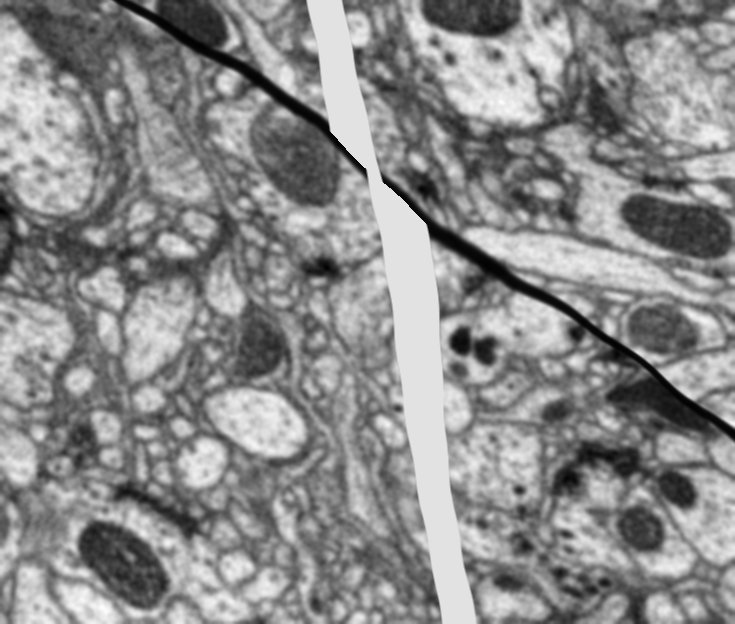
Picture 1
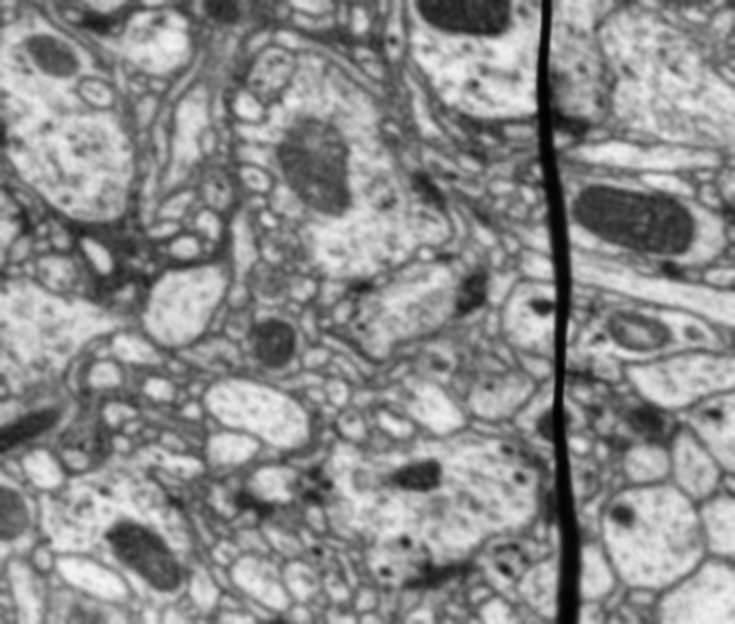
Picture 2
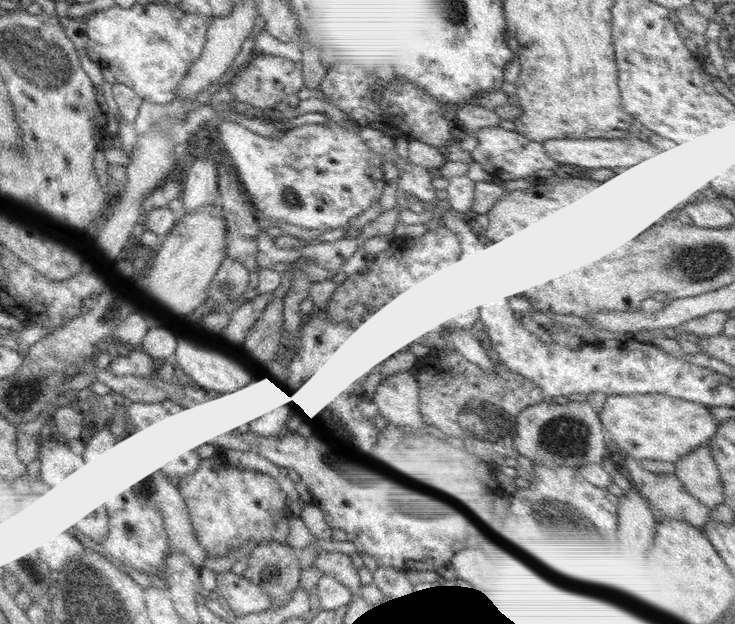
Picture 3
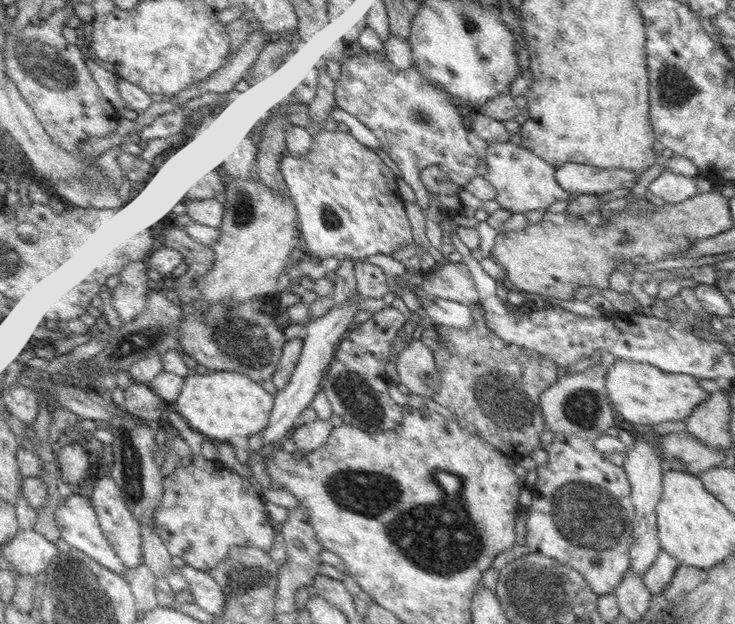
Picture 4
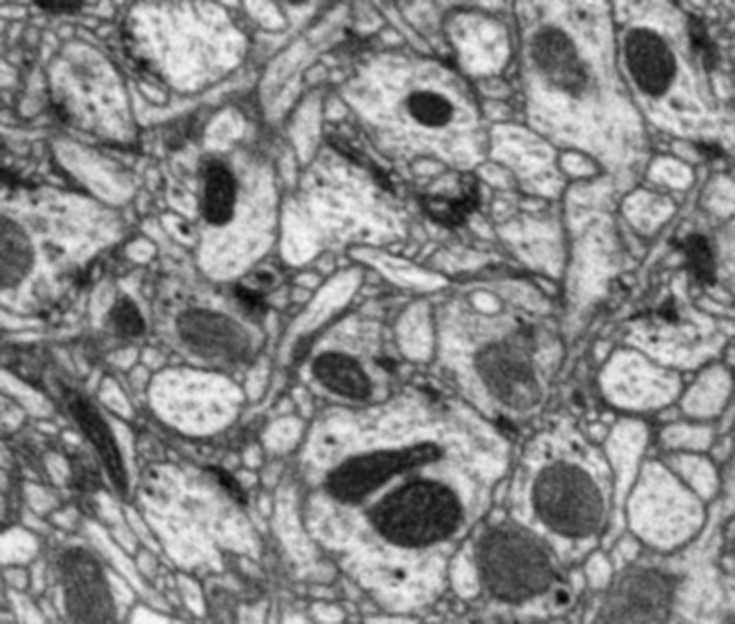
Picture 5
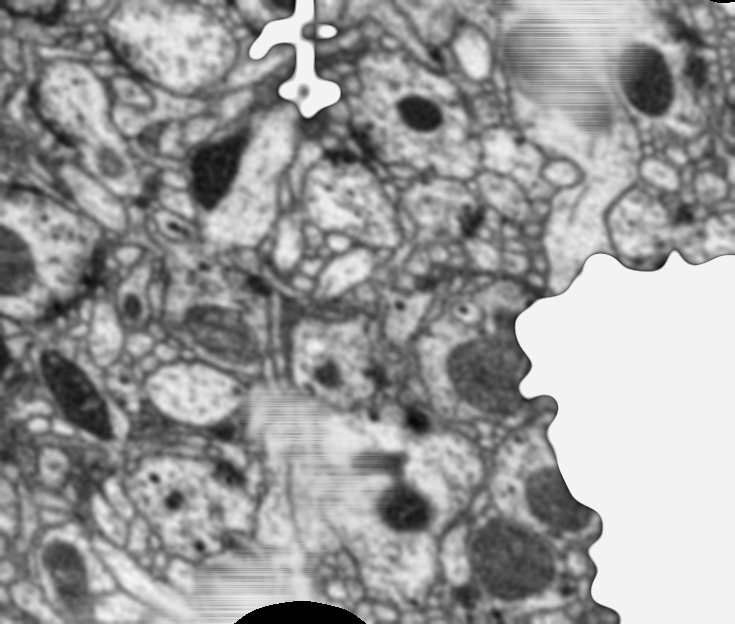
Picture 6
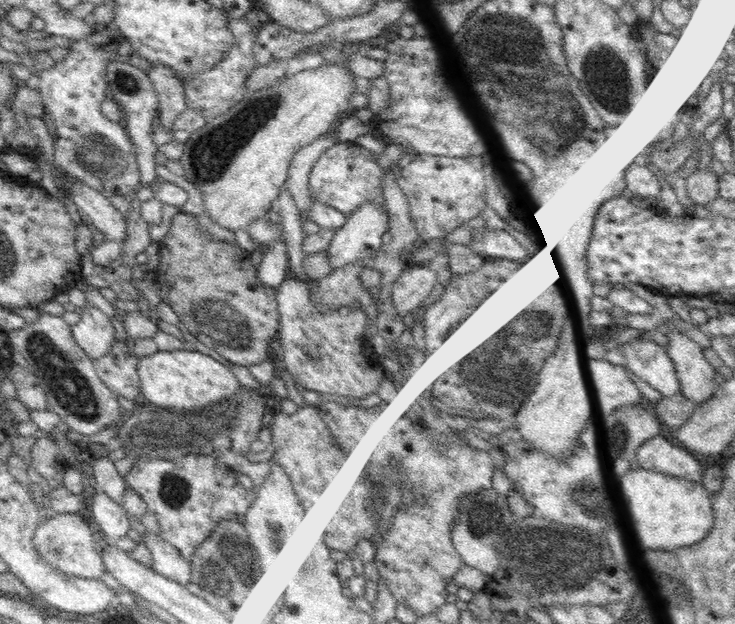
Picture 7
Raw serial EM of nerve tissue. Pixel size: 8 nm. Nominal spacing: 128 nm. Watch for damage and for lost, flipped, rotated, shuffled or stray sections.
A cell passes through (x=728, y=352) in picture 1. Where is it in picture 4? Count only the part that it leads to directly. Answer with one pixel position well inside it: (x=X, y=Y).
(x=639, y=393)

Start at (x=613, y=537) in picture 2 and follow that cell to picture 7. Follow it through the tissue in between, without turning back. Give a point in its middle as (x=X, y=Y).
(x=664, y=515)

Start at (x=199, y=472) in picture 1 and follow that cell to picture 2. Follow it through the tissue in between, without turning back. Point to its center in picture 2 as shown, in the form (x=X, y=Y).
(x=227, y=448)

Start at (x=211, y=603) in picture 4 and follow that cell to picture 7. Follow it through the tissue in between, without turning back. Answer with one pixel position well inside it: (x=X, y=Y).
(x=166, y=562)

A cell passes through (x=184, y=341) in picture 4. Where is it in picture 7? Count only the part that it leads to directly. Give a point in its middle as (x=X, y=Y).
(x=211, y=287)

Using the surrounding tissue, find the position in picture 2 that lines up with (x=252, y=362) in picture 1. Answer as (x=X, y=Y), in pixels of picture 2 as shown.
(x=267, y=365)

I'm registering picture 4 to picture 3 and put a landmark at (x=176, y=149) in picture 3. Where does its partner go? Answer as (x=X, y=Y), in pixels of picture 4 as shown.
(x=187, y=134)

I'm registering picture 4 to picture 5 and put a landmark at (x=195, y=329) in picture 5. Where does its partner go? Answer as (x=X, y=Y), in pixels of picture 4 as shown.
(x=226, y=334)

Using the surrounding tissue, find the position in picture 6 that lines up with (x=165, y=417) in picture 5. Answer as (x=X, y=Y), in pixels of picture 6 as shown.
(x=174, y=411)

